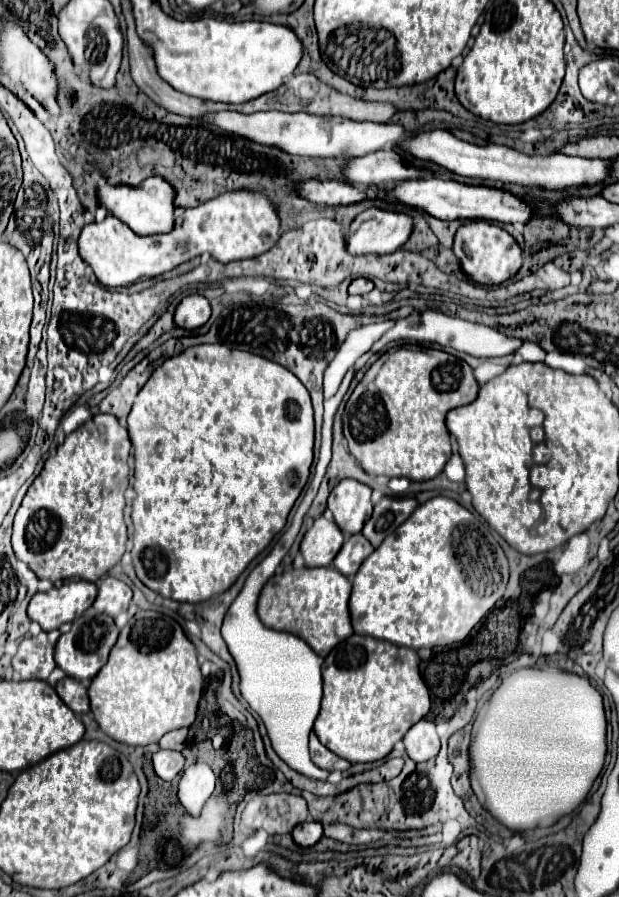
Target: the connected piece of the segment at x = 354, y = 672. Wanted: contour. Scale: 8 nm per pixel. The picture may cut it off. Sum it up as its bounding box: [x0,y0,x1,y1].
[315,635,431,763]

